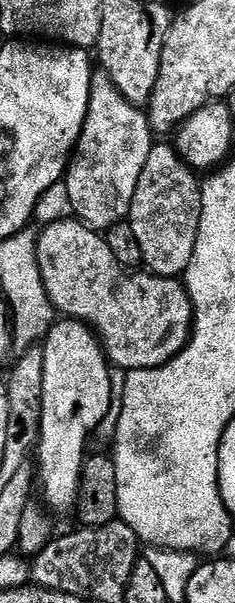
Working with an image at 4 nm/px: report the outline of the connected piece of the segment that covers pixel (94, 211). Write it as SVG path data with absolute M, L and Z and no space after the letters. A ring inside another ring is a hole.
M98 69L91 80L87 120L63 179L65 194L73 205L72 213L98 232L108 232L112 226L126 221L139 176L143 176L143 164L147 164L154 144L148 113L140 106L132 106L123 92L115 88L111 76Z

